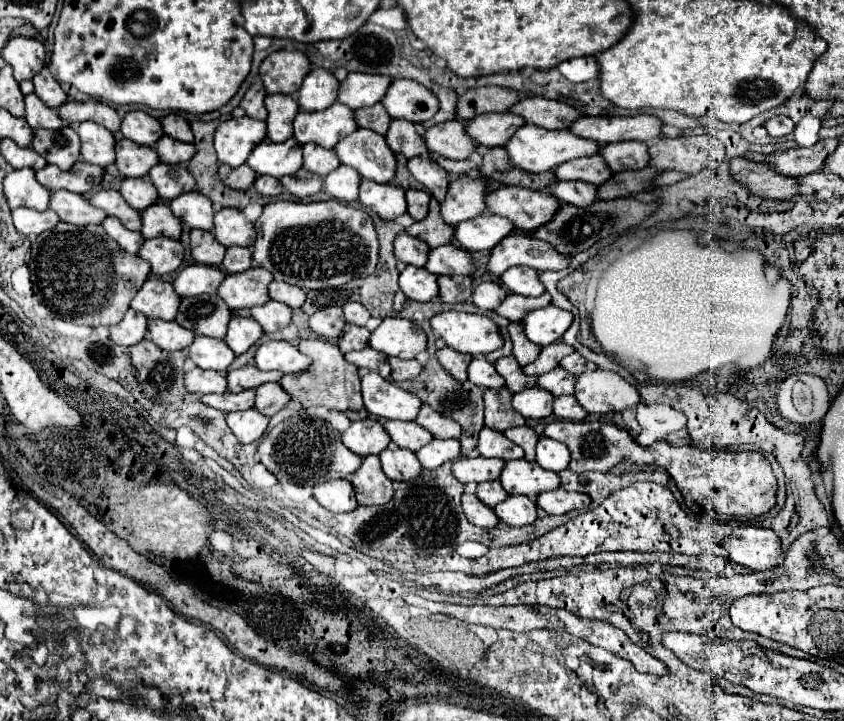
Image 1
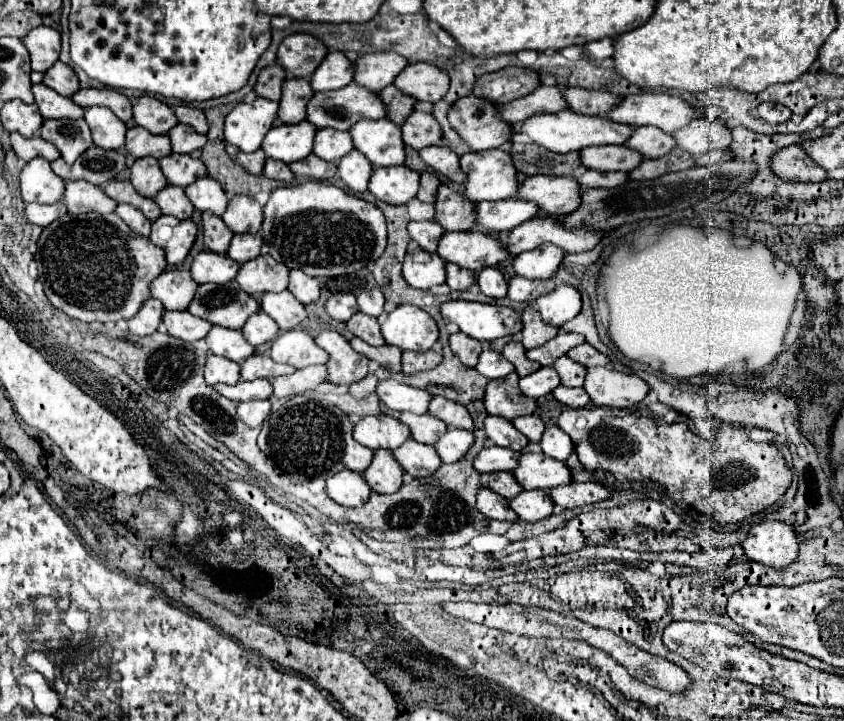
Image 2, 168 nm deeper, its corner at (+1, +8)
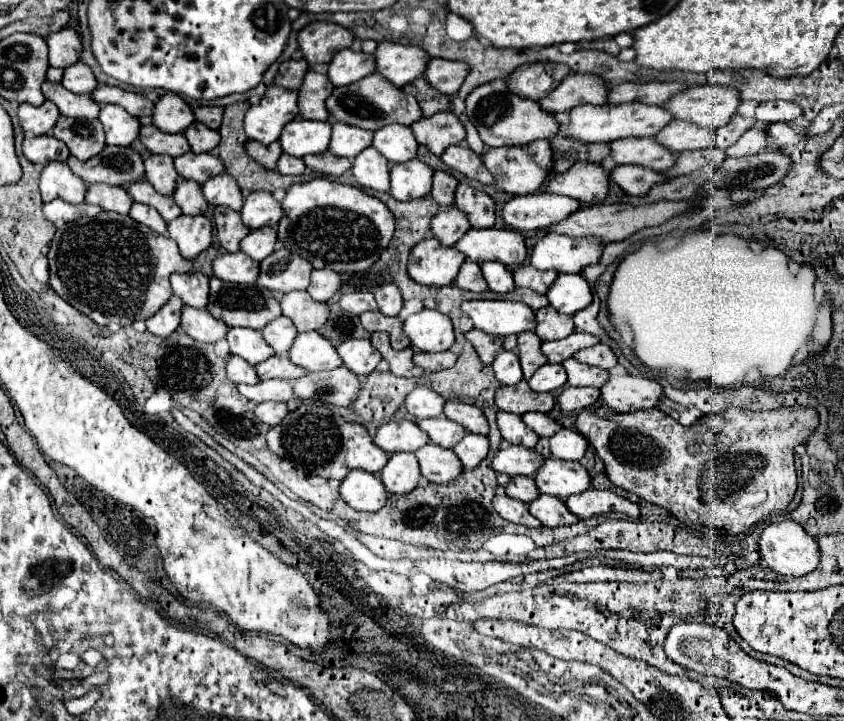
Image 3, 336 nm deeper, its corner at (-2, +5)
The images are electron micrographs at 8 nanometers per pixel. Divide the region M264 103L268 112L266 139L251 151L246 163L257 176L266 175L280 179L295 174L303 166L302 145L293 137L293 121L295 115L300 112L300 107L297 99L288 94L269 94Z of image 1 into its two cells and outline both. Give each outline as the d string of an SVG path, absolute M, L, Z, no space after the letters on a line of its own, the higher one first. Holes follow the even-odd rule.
M269 94L264 103L268 112L266 139L279 143L293 137L293 121L300 112L297 99L288 94Z
M294 137L279 143L264 139L251 151L246 163L257 176L290 176L303 166L302 145Z

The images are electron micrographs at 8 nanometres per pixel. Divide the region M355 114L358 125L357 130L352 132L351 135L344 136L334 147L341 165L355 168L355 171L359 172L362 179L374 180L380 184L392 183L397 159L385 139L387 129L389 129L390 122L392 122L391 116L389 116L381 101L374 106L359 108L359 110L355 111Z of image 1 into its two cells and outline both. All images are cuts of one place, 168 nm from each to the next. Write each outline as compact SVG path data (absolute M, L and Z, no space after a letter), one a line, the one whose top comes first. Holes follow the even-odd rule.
M377 102L374 106L359 108L355 111L358 128L368 128L377 134L386 135L389 129L391 116L383 106L382 102Z
M357 127L351 135L339 140L334 149L341 165L355 168L362 179L392 183L397 159L387 145L385 135Z

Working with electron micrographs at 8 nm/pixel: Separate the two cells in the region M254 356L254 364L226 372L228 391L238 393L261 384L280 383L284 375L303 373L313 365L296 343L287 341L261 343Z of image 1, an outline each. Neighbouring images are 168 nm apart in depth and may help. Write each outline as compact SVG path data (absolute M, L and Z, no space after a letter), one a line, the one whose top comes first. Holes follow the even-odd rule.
M269 341L261 343L254 364L263 371L280 371L284 375L303 373L313 365L312 359L299 351L296 343Z
M249 364L237 370L226 372L228 391L233 393L257 389L261 384L280 383L283 376L283 372L263 371L257 368L256 364Z

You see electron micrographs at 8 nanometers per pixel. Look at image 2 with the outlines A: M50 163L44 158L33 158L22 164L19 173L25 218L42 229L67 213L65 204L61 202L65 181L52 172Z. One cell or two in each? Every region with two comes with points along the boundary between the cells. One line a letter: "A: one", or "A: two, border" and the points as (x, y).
A: two, border (60, 201), (52, 203), (25, 203)

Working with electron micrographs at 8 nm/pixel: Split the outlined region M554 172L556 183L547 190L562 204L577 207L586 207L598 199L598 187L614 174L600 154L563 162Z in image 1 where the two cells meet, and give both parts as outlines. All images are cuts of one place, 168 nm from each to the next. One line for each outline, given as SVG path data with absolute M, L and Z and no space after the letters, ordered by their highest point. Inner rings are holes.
M600 154L563 162L554 172L556 181L584 180L598 187L606 184L614 174Z
M584 180L556 181L553 185L549 185L547 190L562 204L577 207L586 207L598 199L598 186Z

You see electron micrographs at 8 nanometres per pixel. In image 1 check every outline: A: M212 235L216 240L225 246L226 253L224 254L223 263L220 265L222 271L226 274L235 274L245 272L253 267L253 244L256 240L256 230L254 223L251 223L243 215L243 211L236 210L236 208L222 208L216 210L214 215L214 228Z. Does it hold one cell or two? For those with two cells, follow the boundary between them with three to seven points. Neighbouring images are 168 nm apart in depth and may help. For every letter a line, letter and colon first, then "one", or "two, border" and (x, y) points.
A: two, border (252, 246), (234, 244), (225, 248)

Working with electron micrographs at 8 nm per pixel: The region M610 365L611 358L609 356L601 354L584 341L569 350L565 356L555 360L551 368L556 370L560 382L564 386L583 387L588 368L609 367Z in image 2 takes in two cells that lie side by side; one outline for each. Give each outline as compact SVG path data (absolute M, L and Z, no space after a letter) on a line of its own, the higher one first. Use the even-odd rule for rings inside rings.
M586 341L572 348L565 355L574 360L574 362L582 364L586 369L591 367L609 367L611 365L611 358L609 356L601 354L590 344L587 344Z
M565 355L555 360L551 368L556 370L560 382L564 386L583 387L587 369L582 364L574 362L574 360Z

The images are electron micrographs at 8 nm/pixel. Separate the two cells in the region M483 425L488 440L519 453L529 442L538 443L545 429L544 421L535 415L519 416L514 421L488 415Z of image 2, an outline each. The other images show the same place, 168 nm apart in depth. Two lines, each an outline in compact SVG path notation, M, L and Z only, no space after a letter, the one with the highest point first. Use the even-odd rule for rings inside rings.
M488 415L484 419L483 425L486 438L492 440L496 446L511 448L511 450L521 453L529 443L526 437L514 428L512 421L505 418Z
M535 415L519 416L512 421L512 425L514 425L514 428L516 428L518 432L521 432L529 442L533 443L539 442L545 429L544 421Z

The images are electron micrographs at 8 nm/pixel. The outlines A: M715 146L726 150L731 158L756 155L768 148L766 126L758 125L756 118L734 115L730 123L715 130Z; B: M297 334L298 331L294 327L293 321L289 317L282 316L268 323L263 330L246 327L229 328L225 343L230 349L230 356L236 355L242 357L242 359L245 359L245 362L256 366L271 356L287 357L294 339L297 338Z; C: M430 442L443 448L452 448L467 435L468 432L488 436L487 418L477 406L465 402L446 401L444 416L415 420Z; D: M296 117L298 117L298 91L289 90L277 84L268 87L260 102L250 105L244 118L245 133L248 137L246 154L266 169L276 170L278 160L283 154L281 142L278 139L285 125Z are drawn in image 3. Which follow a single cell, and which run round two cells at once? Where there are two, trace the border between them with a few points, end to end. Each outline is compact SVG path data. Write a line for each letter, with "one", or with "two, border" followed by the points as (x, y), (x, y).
A: two, border (757, 125), (749, 128), (731, 146), (725, 149)
B: two, border (262, 330), (261, 333), (264, 340), (276, 355)
C: two, border (444, 416), (446, 415), (458, 422), (468, 431)
D: two, border (248, 140), (254, 139), (266, 145), (277, 140)

